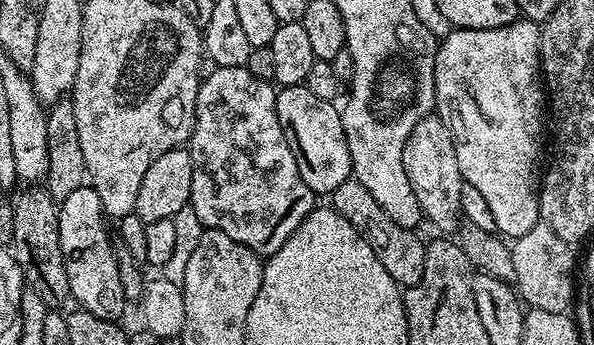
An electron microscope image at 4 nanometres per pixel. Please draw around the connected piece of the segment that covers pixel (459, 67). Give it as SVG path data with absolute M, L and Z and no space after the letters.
M518 17L514 23L495 29L459 27L450 30L438 42L433 72L437 94L435 111L453 134L462 179L479 189L495 216L497 231L506 240L523 237L523 233L535 226L541 217L539 176L543 167L537 164L541 159L537 135L547 131L547 91L541 74L540 26L530 19Z

